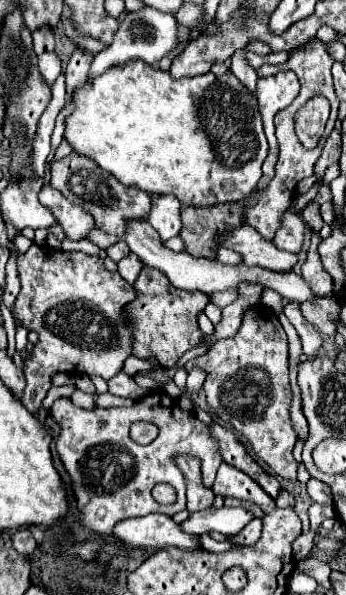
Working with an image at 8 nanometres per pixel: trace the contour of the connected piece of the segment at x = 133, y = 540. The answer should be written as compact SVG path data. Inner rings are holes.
M145 515L115 525L113 535L131 547L177 547L183 551L201 549L199 535L185 535L169 515Z

